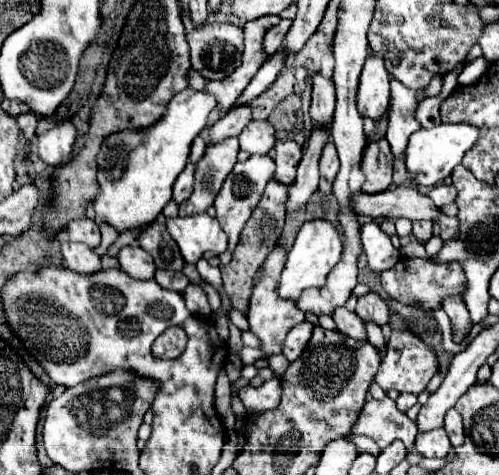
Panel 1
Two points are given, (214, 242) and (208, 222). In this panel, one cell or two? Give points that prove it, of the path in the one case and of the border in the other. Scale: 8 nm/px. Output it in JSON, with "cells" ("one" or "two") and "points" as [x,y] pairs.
{"cells":"one","points":[[204,236]]}

